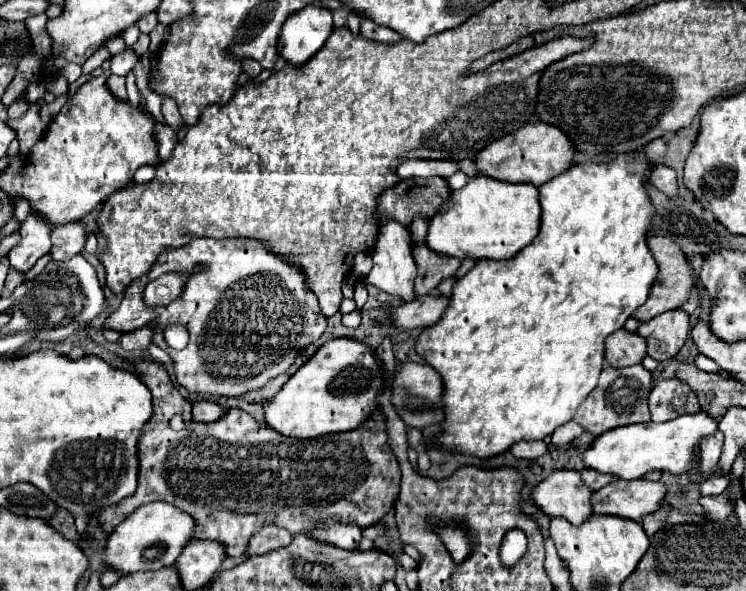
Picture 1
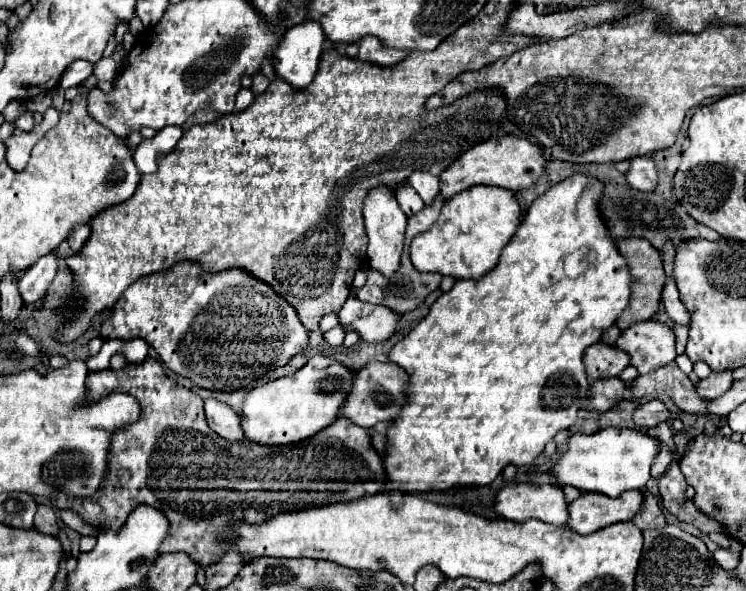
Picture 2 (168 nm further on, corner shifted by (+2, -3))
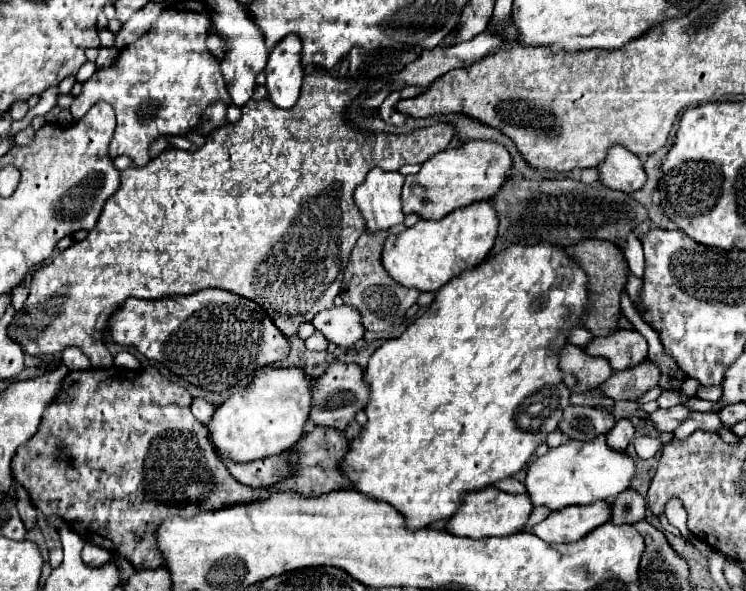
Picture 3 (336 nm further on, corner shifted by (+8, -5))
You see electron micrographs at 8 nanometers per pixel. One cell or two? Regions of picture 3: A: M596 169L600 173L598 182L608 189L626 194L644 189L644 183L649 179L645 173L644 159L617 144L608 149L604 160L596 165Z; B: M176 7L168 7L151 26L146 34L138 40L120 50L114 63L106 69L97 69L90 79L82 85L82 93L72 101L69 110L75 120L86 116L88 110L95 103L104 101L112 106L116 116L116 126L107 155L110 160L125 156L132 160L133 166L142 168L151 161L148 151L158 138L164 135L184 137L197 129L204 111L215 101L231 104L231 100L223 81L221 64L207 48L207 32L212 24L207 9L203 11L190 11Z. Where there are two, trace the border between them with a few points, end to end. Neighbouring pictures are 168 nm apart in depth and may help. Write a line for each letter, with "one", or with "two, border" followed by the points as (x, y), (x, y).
A: one
B: one

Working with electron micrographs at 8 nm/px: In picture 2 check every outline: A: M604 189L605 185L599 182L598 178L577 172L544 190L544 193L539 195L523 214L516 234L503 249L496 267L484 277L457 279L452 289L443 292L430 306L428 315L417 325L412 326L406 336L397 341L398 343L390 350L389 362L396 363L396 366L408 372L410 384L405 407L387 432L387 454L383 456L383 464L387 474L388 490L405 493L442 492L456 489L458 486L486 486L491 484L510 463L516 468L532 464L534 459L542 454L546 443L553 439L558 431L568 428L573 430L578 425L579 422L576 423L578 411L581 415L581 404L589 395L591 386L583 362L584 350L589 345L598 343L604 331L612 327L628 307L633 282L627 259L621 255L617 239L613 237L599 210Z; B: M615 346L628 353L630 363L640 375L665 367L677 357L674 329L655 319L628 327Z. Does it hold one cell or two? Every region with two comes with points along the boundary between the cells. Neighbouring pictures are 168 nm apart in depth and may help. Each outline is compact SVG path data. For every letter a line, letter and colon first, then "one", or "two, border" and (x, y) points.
A: one
B: one

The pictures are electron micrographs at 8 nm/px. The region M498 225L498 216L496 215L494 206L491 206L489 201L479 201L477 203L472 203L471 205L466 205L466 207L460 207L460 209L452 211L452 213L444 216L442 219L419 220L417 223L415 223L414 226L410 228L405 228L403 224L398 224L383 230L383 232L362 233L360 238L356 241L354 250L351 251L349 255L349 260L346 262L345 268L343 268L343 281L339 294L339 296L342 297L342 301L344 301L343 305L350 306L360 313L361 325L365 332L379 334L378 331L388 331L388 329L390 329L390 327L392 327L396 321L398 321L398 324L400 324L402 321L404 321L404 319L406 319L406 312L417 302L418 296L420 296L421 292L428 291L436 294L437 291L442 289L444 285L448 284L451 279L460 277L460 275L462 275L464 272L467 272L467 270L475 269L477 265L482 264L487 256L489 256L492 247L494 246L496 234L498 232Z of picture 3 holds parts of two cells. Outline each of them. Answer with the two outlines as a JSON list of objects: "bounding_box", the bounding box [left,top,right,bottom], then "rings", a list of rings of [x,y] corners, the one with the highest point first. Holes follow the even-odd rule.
[{"bounding_box":[381,201,498,294],"rings":[[[489,201],[460,207],[442,219],[419,220],[400,233],[387,235],[381,255],[382,267],[401,287],[436,294],[451,279],[484,262],[494,246],[498,225],[498,216]]]},{"bounding_box":[339,224,421,334],"rings":[[[398,224],[383,232],[362,233],[343,268],[339,296],[344,301],[343,305],[350,306],[360,313],[361,325],[365,332],[379,334],[378,331],[388,331],[396,321],[398,324],[402,323],[406,319],[406,312],[417,302],[421,294],[419,290],[398,285],[398,282],[394,281],[394,278],[390,277],[382,267],[381,255],[384,240],[387,235],[400,233],[404,228],[403,224]]]}]

